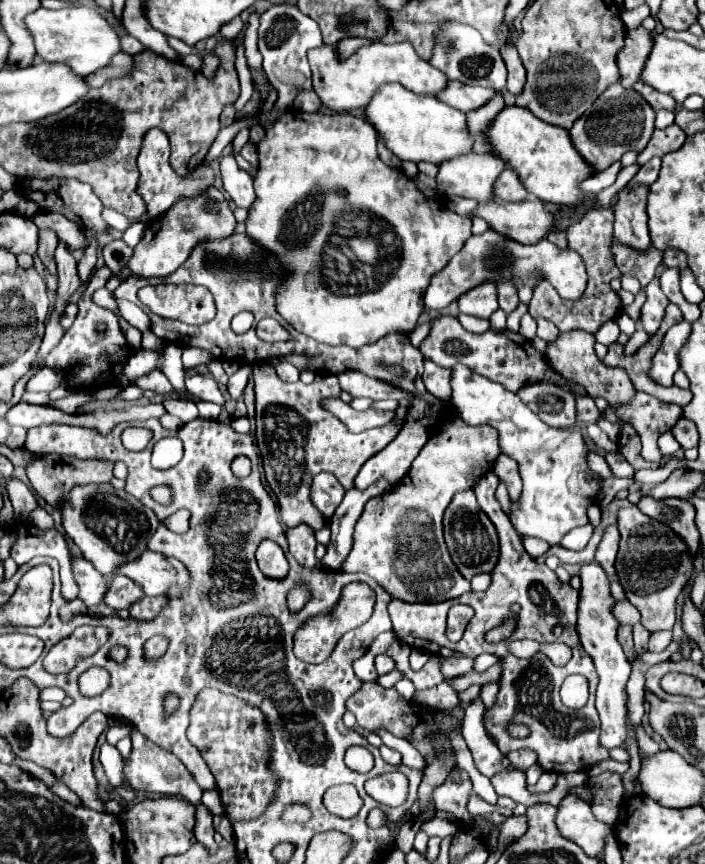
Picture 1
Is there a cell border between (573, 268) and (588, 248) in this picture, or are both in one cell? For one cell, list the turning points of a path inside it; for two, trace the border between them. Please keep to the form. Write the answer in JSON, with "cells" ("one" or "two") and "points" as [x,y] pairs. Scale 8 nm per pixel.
{"cells":"two","points":[[583,294],[585,293],[585,288],[587,288],[589,275],[584,267],[584,260],[581,258],[581,255],[576,250],[567,246]]}

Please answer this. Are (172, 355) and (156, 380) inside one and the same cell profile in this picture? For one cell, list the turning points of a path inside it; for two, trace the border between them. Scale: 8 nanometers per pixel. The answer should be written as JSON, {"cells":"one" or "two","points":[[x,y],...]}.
{"cells":"two","points":[[160,368],[162,372],[167,376],[168,380],[170,380],[174,388],[175,396]]}

